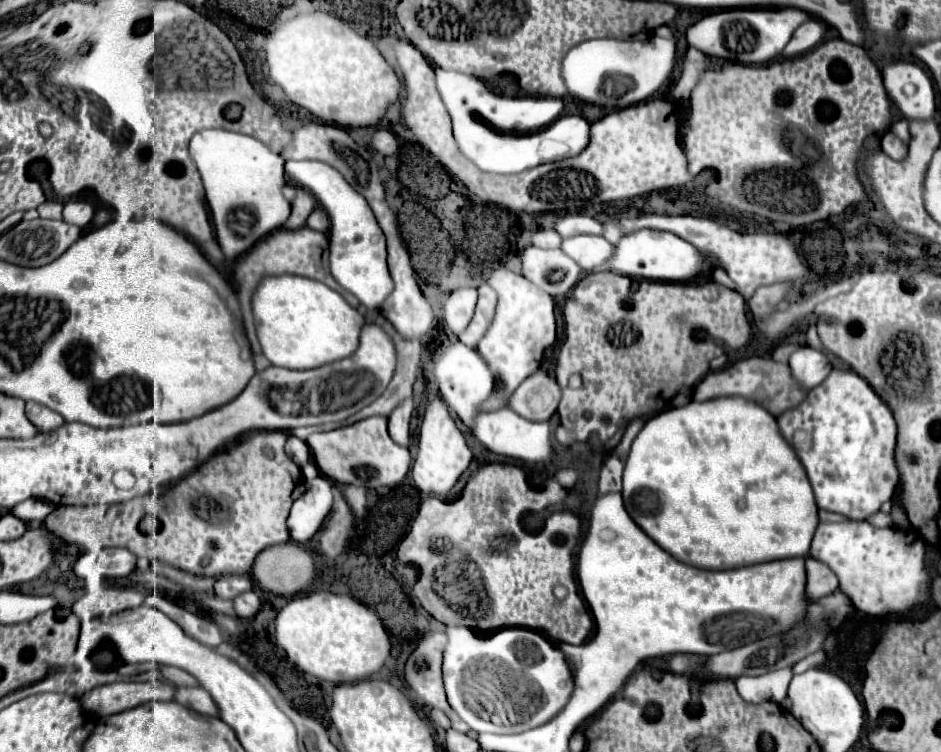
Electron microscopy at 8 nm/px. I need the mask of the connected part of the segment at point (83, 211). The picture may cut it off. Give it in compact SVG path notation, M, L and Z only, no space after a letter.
M69 201L63 207L63 221L71 223L71 225L85 227L93 219L93 215L95 215L95 209L85 201Z

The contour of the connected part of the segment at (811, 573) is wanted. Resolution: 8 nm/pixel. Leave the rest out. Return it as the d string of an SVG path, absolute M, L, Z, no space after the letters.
M807 557L807 597L821 599L835 589L839 589L839 581L835 573L823 561L815 561L813 557Z

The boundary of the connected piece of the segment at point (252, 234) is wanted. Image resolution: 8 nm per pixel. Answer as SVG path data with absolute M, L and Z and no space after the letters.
M205 129L195 133L189 143L189 155L201 173L217 241L227 259L233 261L241 257L261 237L285 225L291 213L291 203L281 193L281 187L285 185L285 161L281 155L249 135L225 129Z

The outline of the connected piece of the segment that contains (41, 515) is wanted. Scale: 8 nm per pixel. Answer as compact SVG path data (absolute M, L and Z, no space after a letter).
M27 499L11 509L11 513L25 523L45 521L45 517L53 511L55 511L55 505L51 505L49 501L41 501L41 499Z

